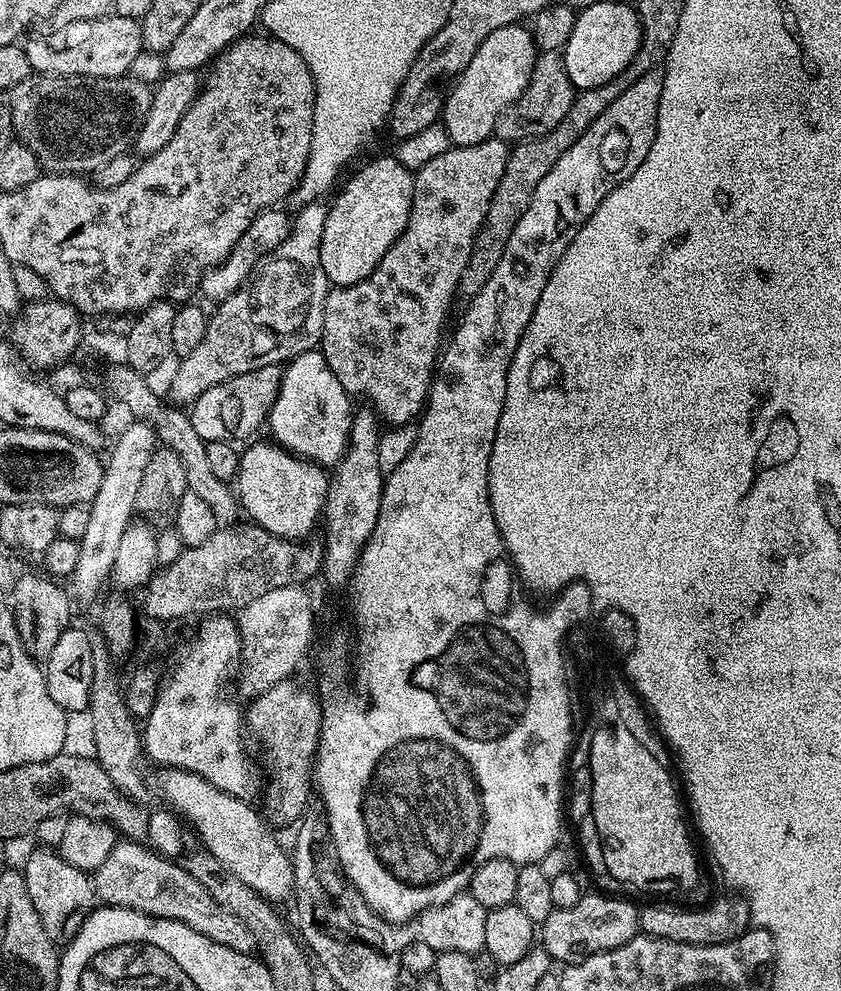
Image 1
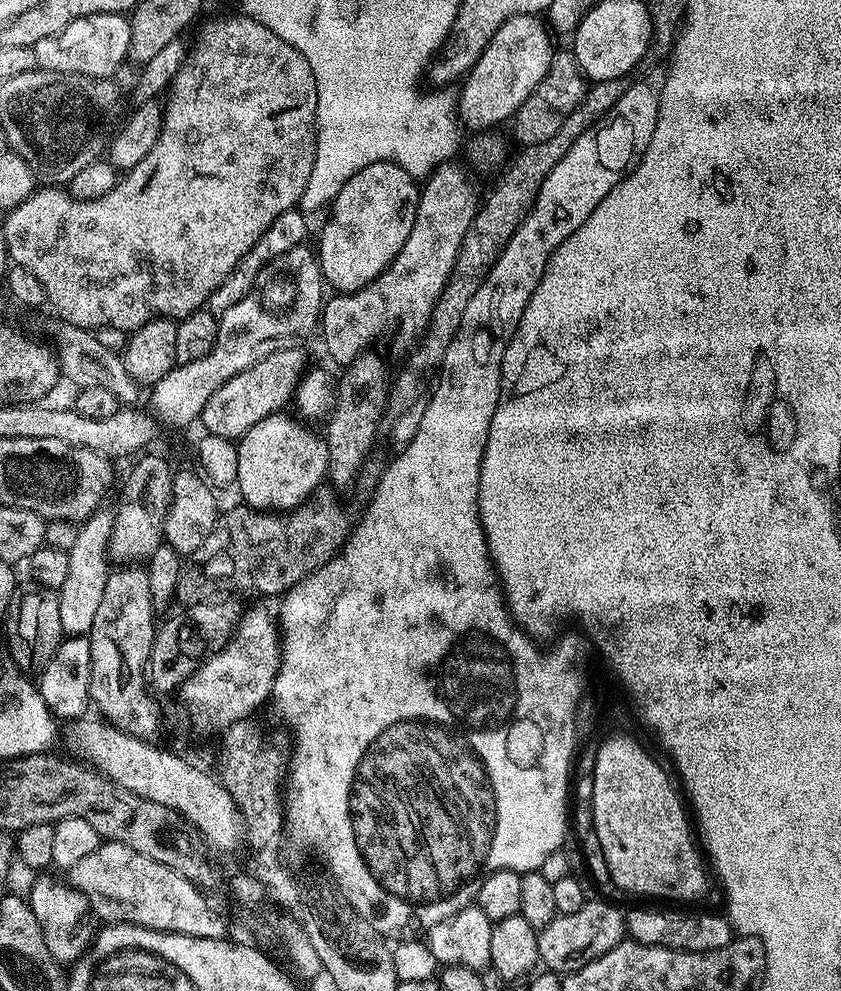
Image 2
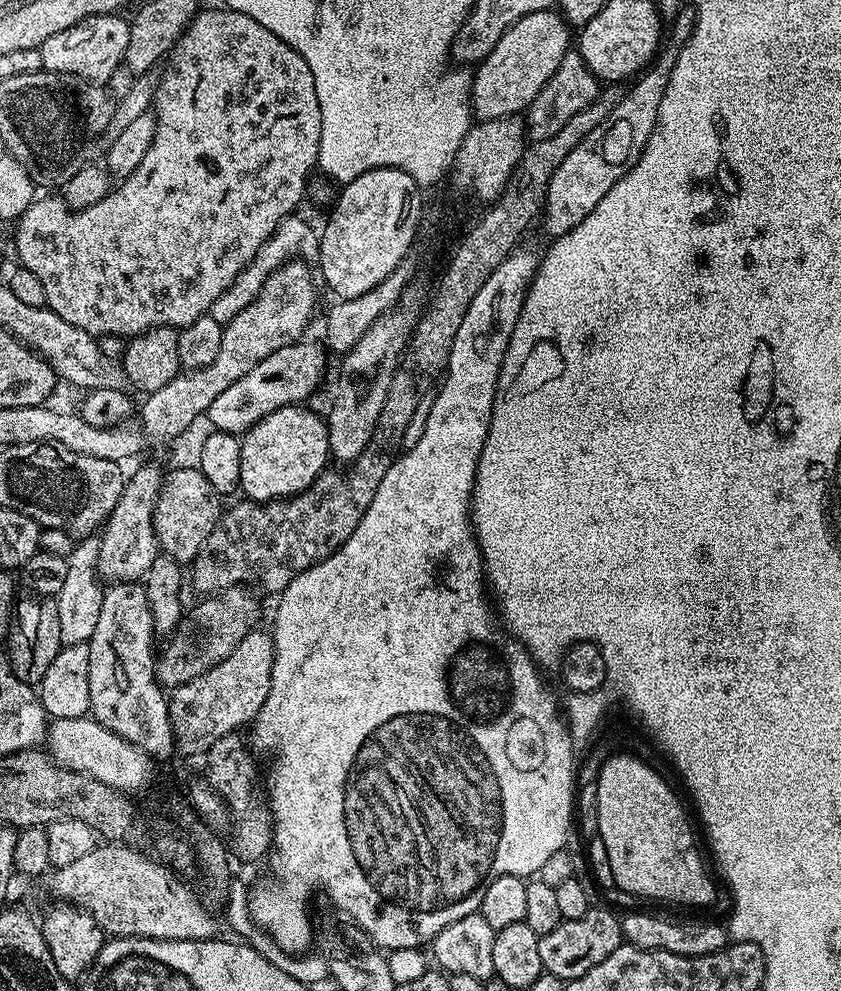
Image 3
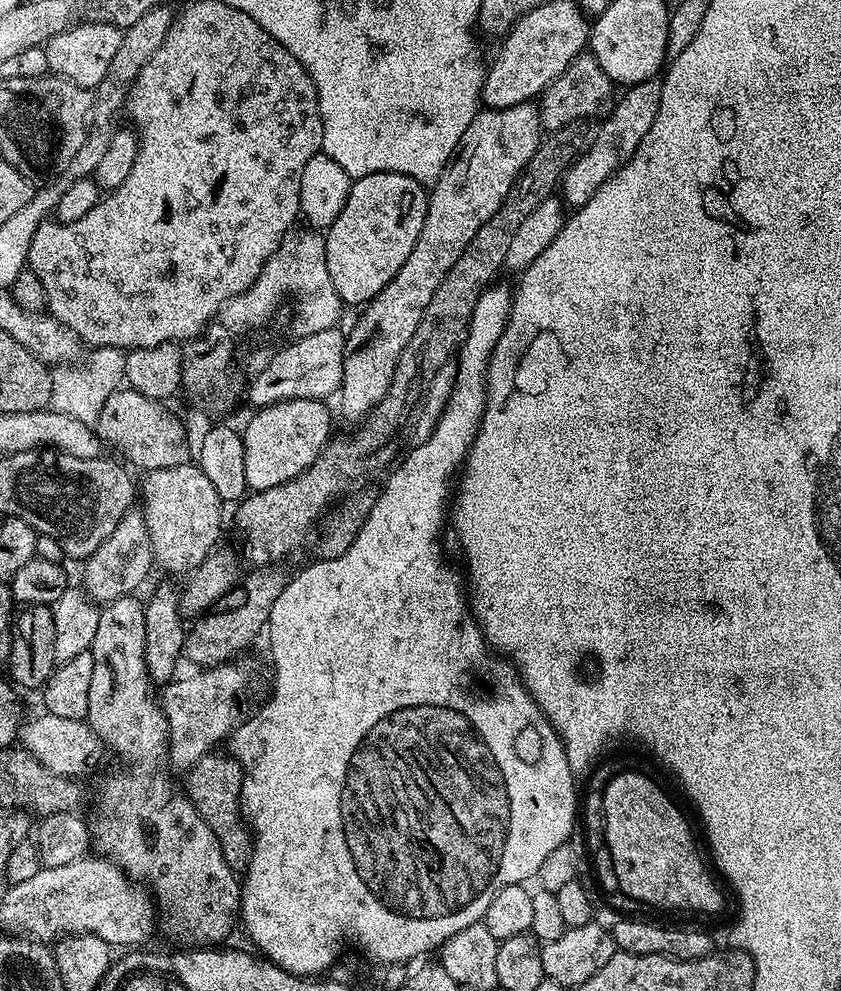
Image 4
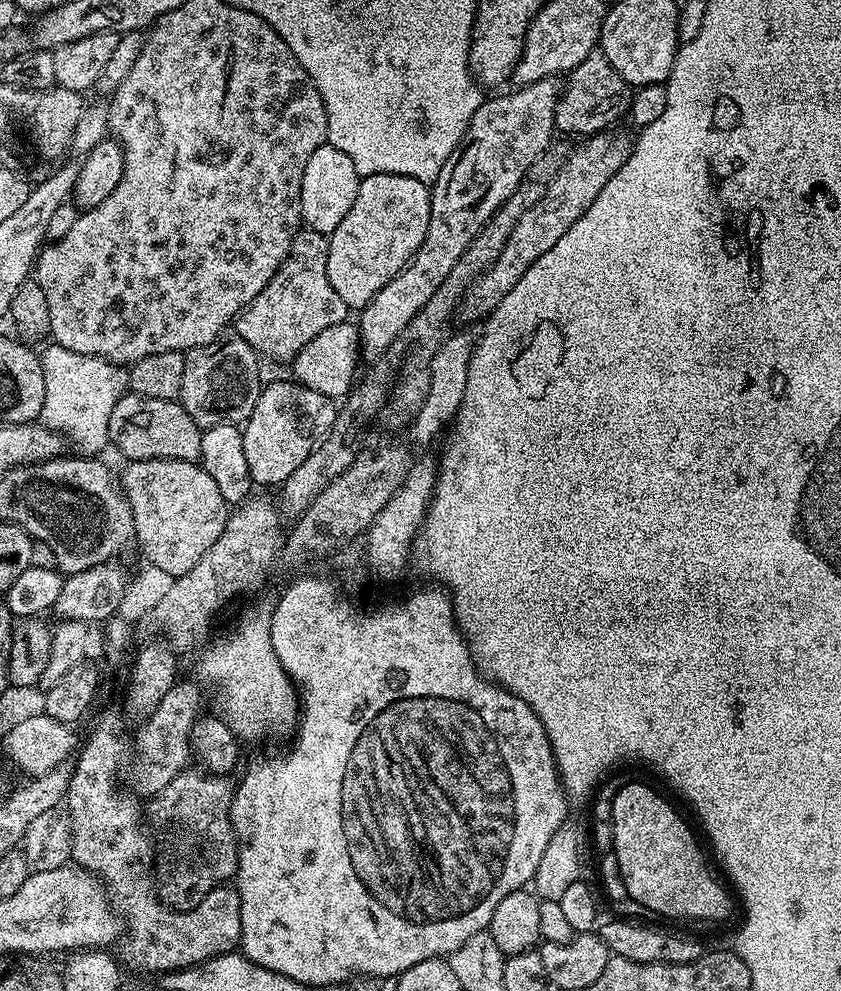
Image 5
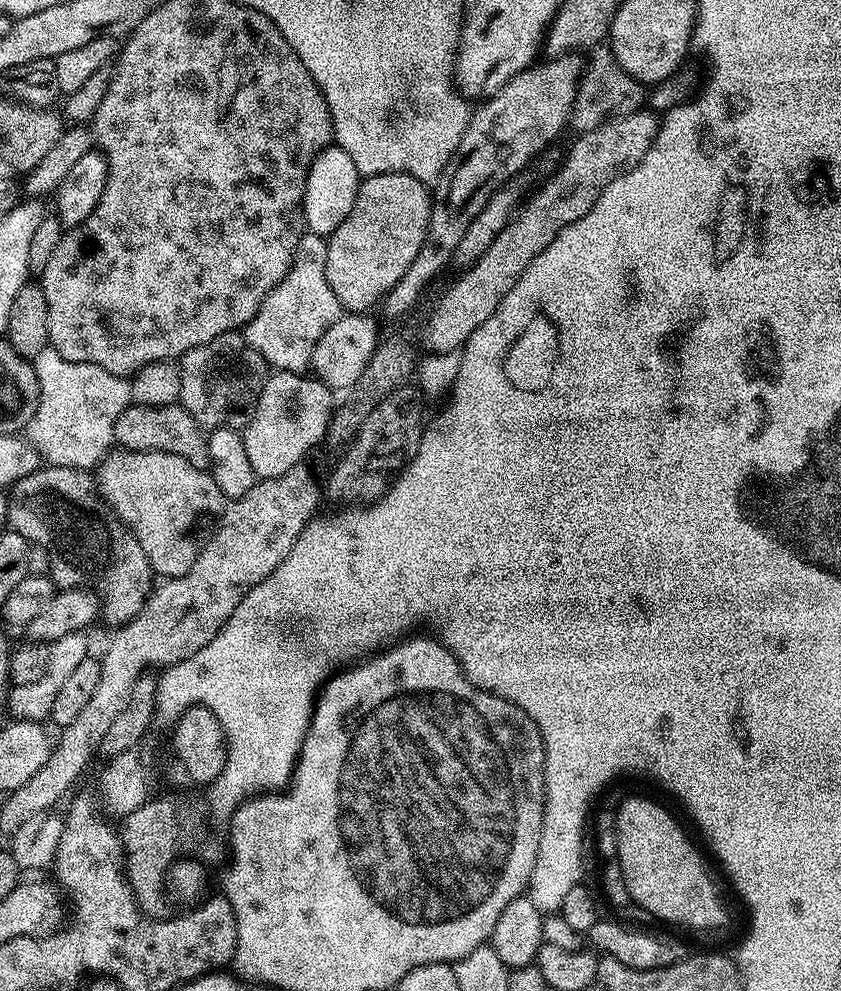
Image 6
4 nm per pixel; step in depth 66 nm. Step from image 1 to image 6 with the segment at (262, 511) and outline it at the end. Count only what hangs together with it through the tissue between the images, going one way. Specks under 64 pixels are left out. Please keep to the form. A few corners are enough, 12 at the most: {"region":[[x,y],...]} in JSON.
{"region":[[273,371],[242,429],[261,480],[328,435],[333,389]]}

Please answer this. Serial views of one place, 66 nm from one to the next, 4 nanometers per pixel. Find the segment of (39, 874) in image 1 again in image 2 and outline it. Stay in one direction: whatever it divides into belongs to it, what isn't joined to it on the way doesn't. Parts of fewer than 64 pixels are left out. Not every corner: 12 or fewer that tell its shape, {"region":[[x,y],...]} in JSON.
{"region":[[40,874],[26,892],[46,950],[61,966],[87,951],[92,903]]}

